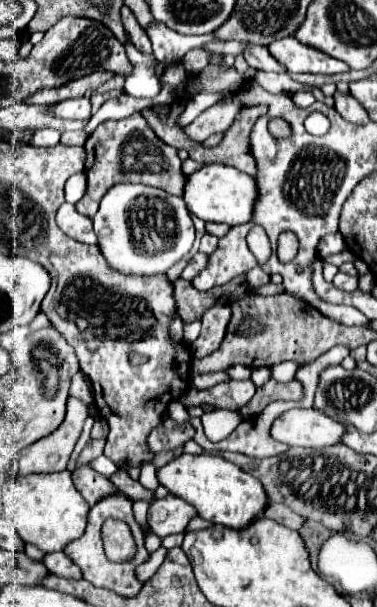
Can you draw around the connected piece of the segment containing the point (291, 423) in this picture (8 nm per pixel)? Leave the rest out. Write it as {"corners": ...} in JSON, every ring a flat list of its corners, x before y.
{"corners":[[292,408,274,420,270,434,274,440,288,446,322,450,326,446,340,444,346,428,342,428,338,420,322,414,316,408]]}

